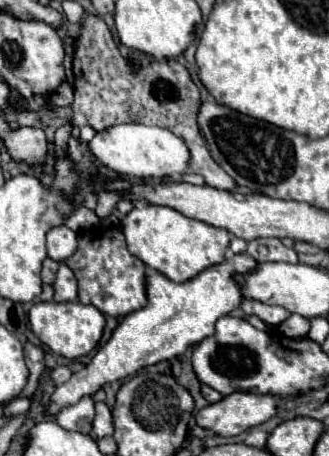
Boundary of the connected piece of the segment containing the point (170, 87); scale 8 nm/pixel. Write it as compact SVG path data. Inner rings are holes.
M88 16L80 26L80 36L74 40L74 60L72 60L72 72L74 72L74 104L72 104L72 124L78 128L92 126L96 132L108 128L110 124L118 122L140 122L148 126L160 126L168 128L172 134L182 138L190 150L190 170L196 174L202 174L206 184L218 190L234 190L234 180L212 160L206 142L198 130L196 116L200 110L200 94L196 84L192 82L188 70L178 64L176 60L164 60L164 62L152 62L148 66L136 66L128 58L124 58L106 26L106 22L100 16Z

